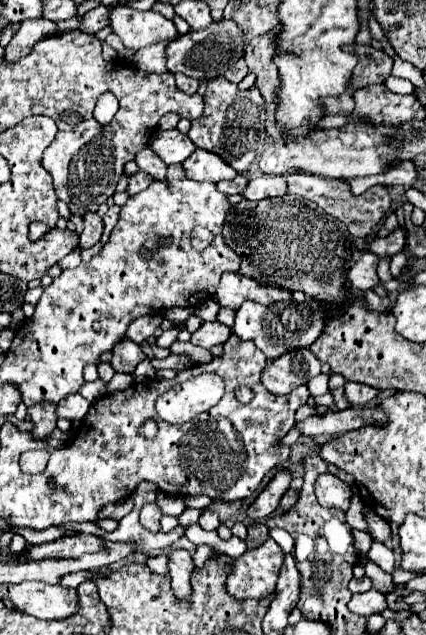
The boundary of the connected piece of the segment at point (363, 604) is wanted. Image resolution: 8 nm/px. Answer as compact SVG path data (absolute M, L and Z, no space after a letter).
M369 590L365 594L355 594L349 602L349 610L361 616L371 616L371 614L381 614L387 608L385 596L379 594L377 590Z

